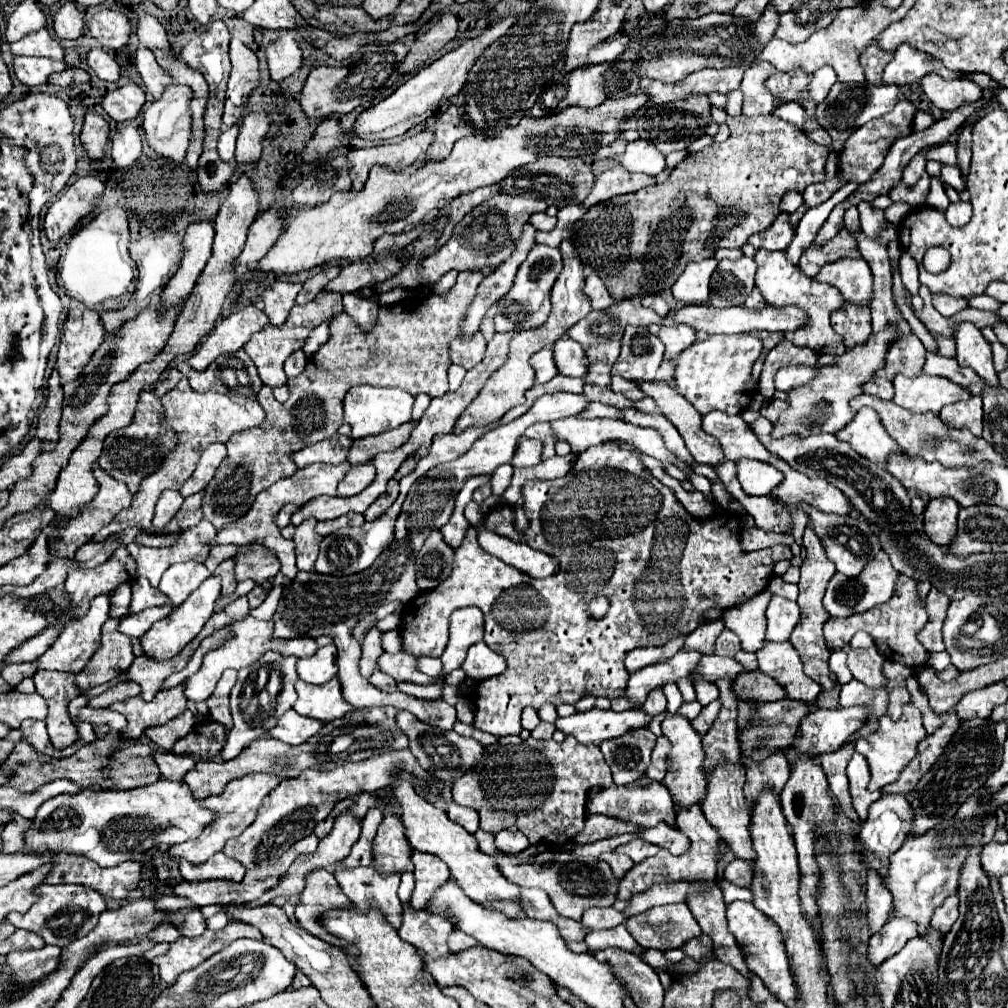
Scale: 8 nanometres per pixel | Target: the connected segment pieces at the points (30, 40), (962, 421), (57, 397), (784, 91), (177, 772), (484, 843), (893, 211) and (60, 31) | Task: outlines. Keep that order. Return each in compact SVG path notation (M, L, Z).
M41 29L37 33L31 33L23 37L21 41L11 43L13 55L27 55L27 57L49 57L49 59L63 59L63 49L57 39L49 35L47 29Z
M971 397L969 401L959 401L953 405L947 405L941 409L939 417L949 425L949 427L965 427L969 429L975 437L981 437L983 431L983 403L981 397Z
M57 371L51 373L51 377L47 381L47 389L49 389L49 397L39 415L35 439L43 441L43 443L57 443L59 419L61 419L61 409L63 409L63 387L59 383Z
M795 69L791 73L777 73L767 79L767 89L777 101L797 101L799 93L805 91L811 83L811 75Z
M157 749L151 751L151 757L155 759L161 775L165 779L175 779L175 781L181 781L183 775L189 769L193 769L193 765L195 765L193 757L189 757L189 755L175 755L175 753L165 753L165 751L157 751Z
M479 829L479 831L475 833L475 839L479 841L479 849L481 849L483 853L487 853L487 855L497 855L497 853L503 853L501 849L497 849L497 845L495 845L495 835L493 835L493 833Z
M891 203L891 205L885 209L885 219L897 225L909 211L911 211L911 207L905 205L905 203Z
M65 3L55 15L53 29L59 39L79 39L85 29L83 13L75 7L75 3Z

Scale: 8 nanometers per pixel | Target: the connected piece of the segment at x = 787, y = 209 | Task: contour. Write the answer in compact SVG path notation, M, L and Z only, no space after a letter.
M789 191L789 193L785 193L785 197L781 199L779 209L781 209L781 213L793 213L801 203L803 203L803 195L797 193L797 191Z

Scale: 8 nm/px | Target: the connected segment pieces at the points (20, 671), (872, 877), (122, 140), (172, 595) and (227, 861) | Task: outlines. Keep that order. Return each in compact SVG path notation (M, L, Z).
M99 595L95 597L95 601L91 601L91 609L87 611L87 617L81 617L81 619L75 619L75 621L69 621L61 635L57 637L57 641L33 663L23 663L23 665L3 665L1 669L1 675L3 679L9 683L9 685L17 685L21 679L25 677L33 677L37 669L57 669L57 671L67 671L67 673L79 673L83 671L83 667L87 665L87 661L93 657L93 653L97 651L99 643L101 643L101 627L103 623L107 621L109 617L109 597L107 595Z
M869 871L869 877L867 877L867 923L869 923L871 935L877 933L877 929L881 929L881 925L885 925L885 921L889 919L891 905L893 905L891 893L889 893L889 889L885 889L883 877L877 875L875 871Z
M125 125L111 139L111 155L117 167L131 167L141 155L141 135L133 125Z
M187 561L187 563L177 563L169 567L159 583L159 589L171 599L175 607L179 607L197 585L201 585L207 577L211 577L211 571L197 561Z
M215 853L207 863L203 865L191 865L185 859L179 861L179 869L181 869L181 877L185 881L209 881L209 879L227 879L227 881L235 881L241 883L245 877L245 867L227 857L225 853Z

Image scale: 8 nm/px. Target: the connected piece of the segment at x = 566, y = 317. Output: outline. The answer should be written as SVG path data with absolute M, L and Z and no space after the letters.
M565 239L561 243L561 255L563 255L563 271L559 273L555 285L553 285L553 291L551 291L551 315L547 319L545 325L537 327L537 329L529 329L529 331L519 331L511 345L509 345L509 359L505 361L505 365L495 371L485 387L481 389L481 393L473 399L473 403L461 413L459 421L455 423L453 427L453 433L463 433L467 427L471 425L489 425L489 423L495 423L499 421L509 409L525 403L525 391L531 389L535 385L535 371L533 367L529 365L529 359L533 353L537 353L539 349L543 347L551 347L557 339L561 339L569 327L573 327L577 321L585 319L587 313L591 311L591 305L587 301L587 297L583 295L583 285L585 285L585 275L583 275L583 263L581 259L577 257L577 251L573 247L573 243L569 239Z

